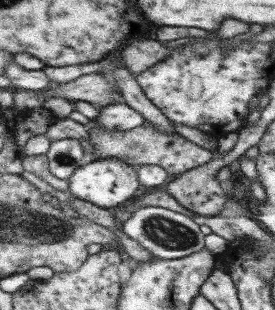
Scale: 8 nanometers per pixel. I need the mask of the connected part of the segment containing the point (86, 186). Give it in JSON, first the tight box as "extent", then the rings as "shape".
{"extent":[68,157,141,210],"shape":[[[115,157],[97,159],[97,161],[89,160],[85,165],[77,167],[71,173],[68,182],[68,192],[71,195],[75,195],[77,199],[83,199],[87,203],[93,203],[99,208],[110,210],[116,210],[118,205],[125,203],[127,199],[131,199],[141,187],[136,167]]]}

